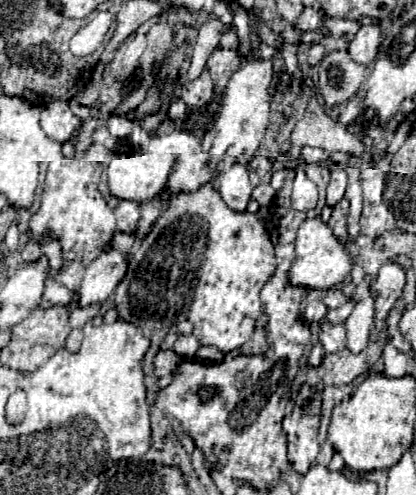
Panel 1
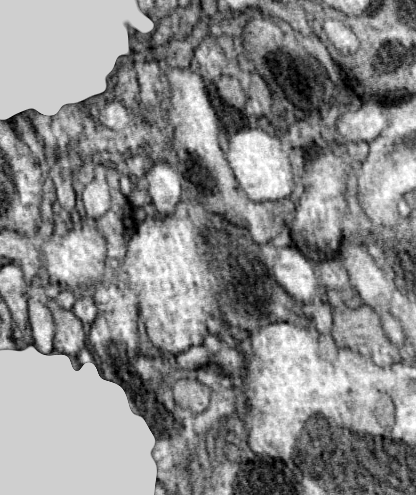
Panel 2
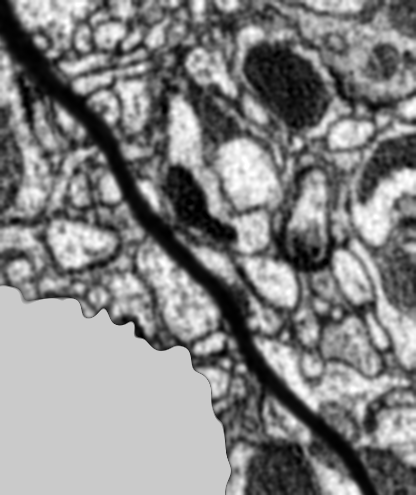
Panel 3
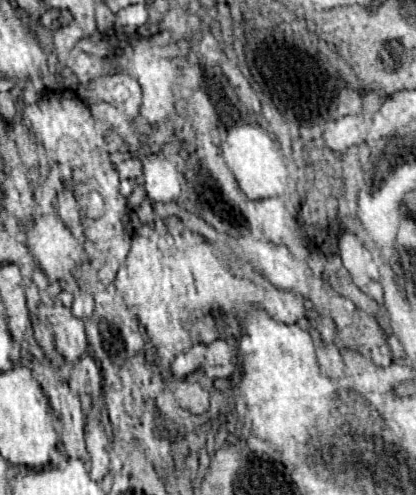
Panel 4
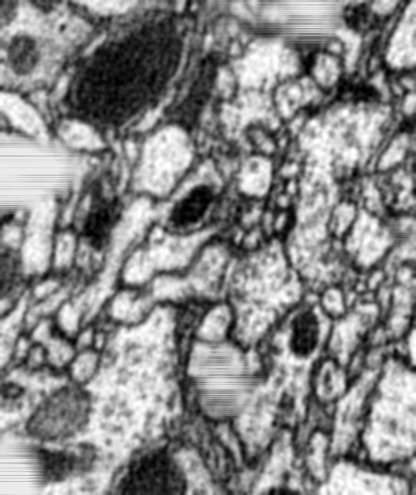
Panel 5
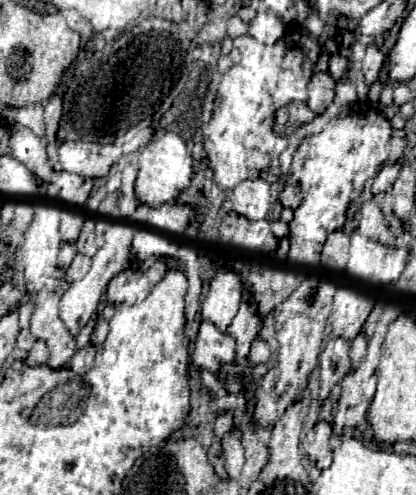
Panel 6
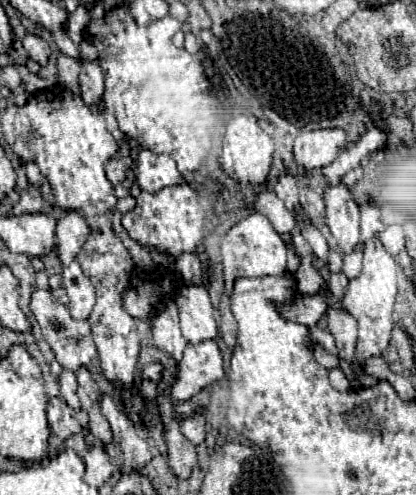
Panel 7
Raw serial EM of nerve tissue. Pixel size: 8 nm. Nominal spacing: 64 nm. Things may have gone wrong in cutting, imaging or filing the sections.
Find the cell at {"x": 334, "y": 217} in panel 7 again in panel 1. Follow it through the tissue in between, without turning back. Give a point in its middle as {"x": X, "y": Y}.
{"x": 15, "y": 300}

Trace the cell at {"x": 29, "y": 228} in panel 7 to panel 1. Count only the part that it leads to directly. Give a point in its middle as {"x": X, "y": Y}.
{"x": 319, "y": 262}

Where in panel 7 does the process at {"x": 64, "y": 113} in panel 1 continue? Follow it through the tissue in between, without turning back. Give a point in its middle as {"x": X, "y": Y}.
{"x": 313, "y": 149}

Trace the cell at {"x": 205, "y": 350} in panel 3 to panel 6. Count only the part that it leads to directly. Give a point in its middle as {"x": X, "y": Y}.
{"x": 246, "y": 326}

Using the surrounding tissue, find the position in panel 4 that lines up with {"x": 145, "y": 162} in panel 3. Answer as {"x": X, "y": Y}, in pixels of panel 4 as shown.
{"x": 164, "y": 146}

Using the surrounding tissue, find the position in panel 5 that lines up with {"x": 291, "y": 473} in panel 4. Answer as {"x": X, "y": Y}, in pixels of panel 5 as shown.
{"x": 124, "y": 473}

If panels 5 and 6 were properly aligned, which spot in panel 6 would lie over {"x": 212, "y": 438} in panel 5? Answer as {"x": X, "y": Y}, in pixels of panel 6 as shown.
{"x": 214, "y": 429}

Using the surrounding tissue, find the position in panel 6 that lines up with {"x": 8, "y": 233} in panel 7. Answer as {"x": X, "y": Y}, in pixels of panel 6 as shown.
{"x": 400, "y": 261}

